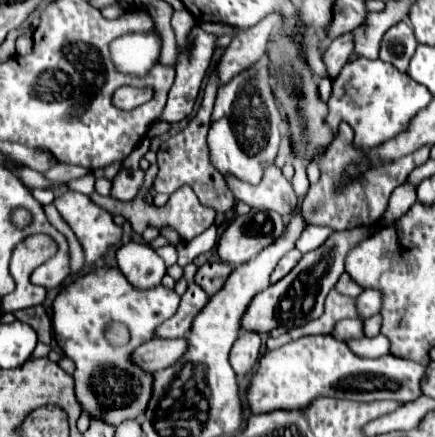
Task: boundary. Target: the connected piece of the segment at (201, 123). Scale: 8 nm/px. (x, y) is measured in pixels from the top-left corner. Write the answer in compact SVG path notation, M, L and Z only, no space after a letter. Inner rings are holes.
M214 68L210 74L210 80L206 84L204 100L202 100L196 116L188 122L188 126L182 132L176 132L176 136L170 136L168 140L164 140L158 150L158 176L154 180L154 190L162 192L162 194L172 194L180 186L188 184L196 192L196 196L200 198L202 204L212 206L214 210L220 210L220 212L228 212L234 208L234 196L232 196L230 188L226 186L224 176L220 176L220 172L216 172L216 168L212 168L210 150L208 150L208 142L206 142L216 90L218 90L218 74Z

